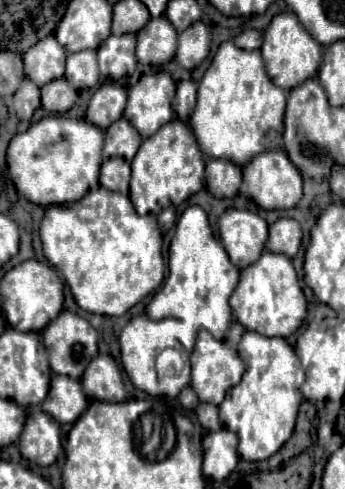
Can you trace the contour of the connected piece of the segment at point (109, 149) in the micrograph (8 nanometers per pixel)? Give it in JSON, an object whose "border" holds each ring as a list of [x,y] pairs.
{"border":[[[120,119],[106,129],[106,143],[104,143],[104,157],[122,157],[132,161],[136,149],[140,147],[142,137],[130,125],[128,119]]]}

